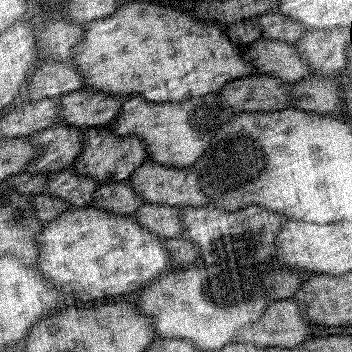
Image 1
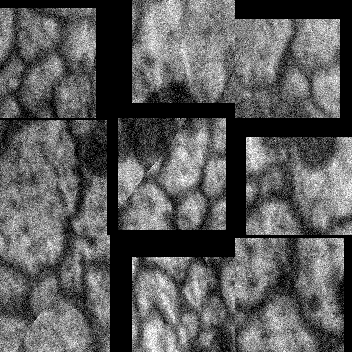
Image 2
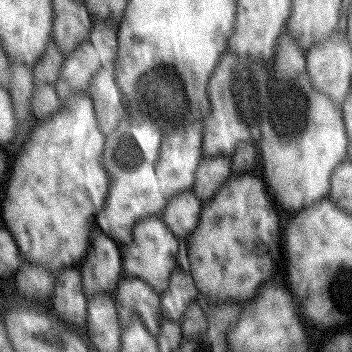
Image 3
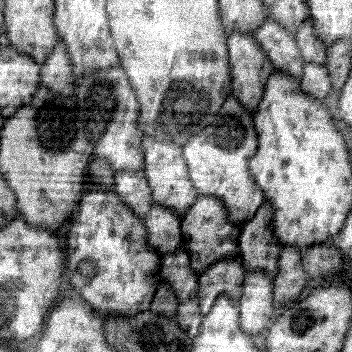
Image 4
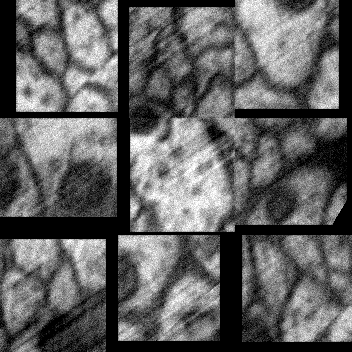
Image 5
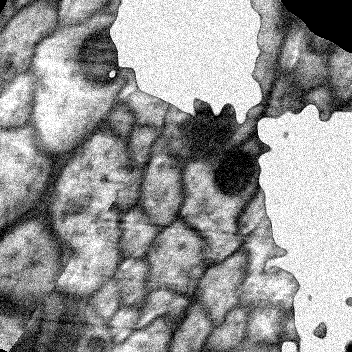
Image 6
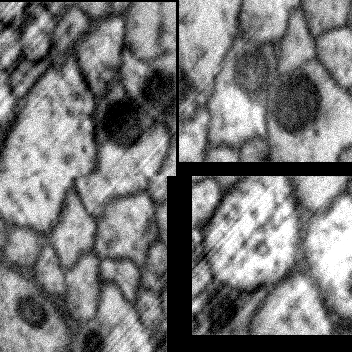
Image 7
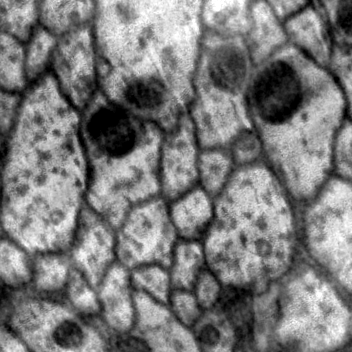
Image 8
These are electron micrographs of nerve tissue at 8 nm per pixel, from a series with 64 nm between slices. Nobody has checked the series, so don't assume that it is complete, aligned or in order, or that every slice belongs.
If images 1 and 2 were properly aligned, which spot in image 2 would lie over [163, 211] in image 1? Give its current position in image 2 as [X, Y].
[210, 171]

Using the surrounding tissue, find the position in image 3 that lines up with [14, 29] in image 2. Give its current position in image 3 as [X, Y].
[52, 23]

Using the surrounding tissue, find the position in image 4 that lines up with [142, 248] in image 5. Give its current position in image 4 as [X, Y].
[22, 274]

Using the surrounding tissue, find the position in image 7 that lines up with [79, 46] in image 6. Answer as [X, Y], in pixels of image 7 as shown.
[322, 106]

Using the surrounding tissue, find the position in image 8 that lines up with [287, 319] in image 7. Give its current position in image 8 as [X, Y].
[304, 313]

